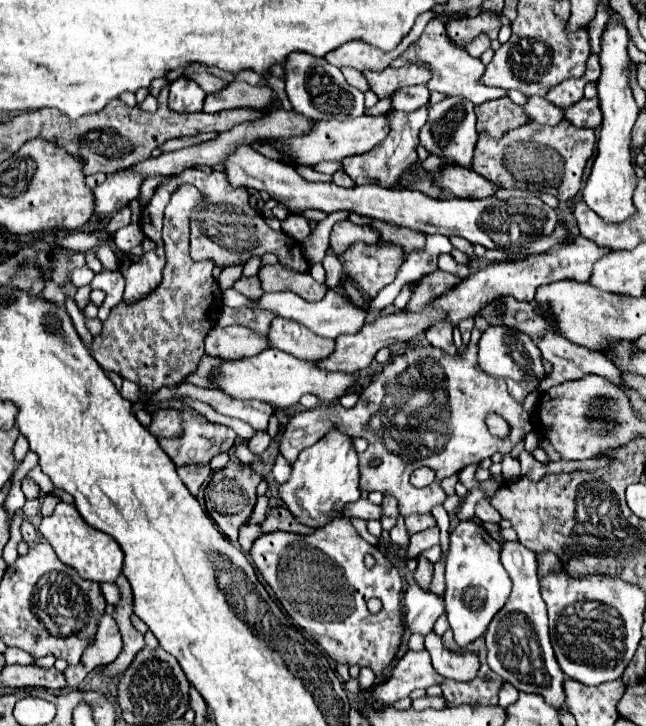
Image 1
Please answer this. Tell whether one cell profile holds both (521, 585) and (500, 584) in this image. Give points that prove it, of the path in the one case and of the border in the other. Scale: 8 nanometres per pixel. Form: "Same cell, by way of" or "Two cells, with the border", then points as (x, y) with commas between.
Two cells, with the border (484, 636), (492, 618), (496, 616), (508, 601), (512, 589), (510, 575), (506, 572), (500, 560), (501, 545)

